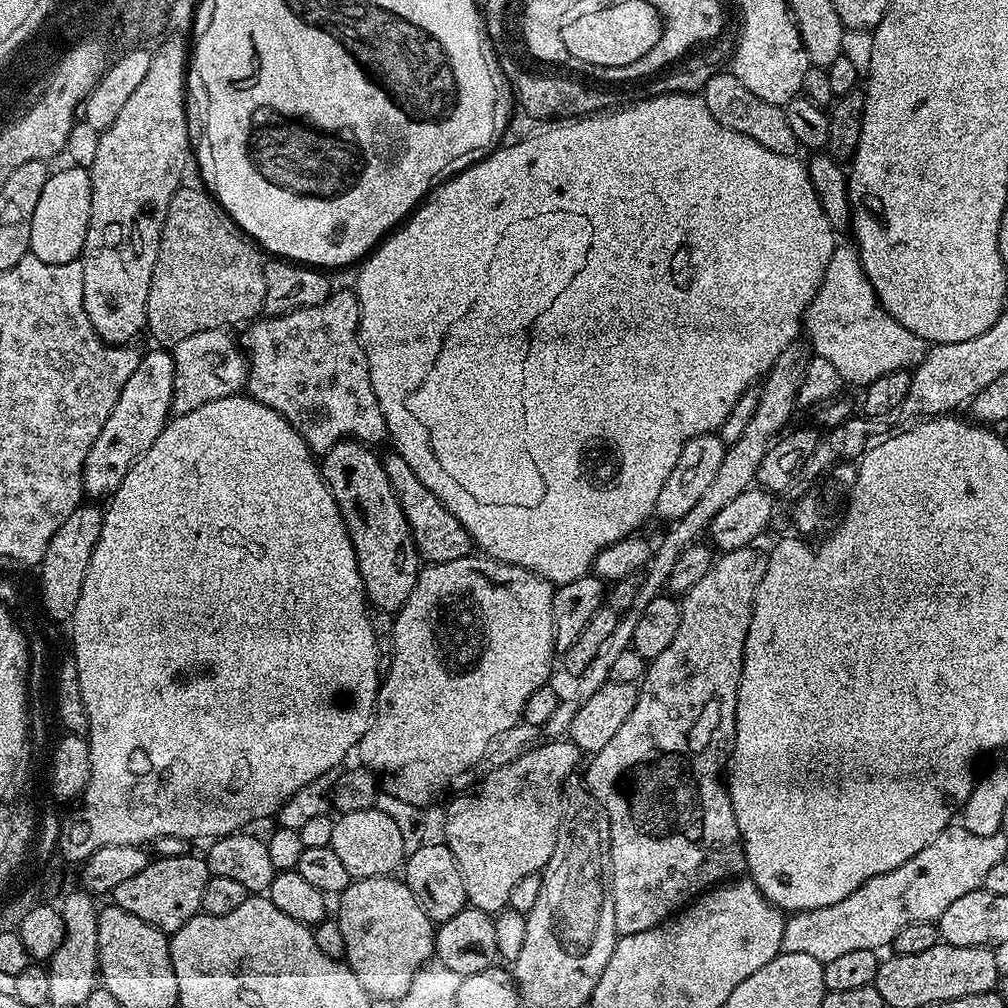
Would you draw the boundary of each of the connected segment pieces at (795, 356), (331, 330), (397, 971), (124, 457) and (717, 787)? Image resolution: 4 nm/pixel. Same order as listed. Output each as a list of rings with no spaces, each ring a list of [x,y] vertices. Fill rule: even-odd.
[[[800,342],[791,344],[775,360],[774,366],[763,379],[762,385],[764,384],[764,386],[757,393],[757,407],[754,414],[740,436],[740,440],[725,449],[714,482],[705,489],[702,498],[698,500],[698,506],[694,506],[681,520],[673,521],[673,524],[667,527],[670,529],[667,530],[660,544],[655,545],[652,559],[641,575],[641,584],[633,599],[633,605],[622,614],[630,622],[639,623],[643,611],[650,606],[654,598],[661,595],[662,589],[669,580],[670,571],[673,570],[678,560],[678,555],[682,554],[683,550],[689,548],[707,531],[714,515],[718,514],[723,506],[755,483],[758,466],[762,464],[762,459],[769,452],[775,440],[785,431],[784,426],[789,422],[792,412],[795,413],[798,386],[801,385],[805,368],[810,359],[807,347],[804,344],[803,347],[802,344]]]
[[[352,290],[333,291],[324,302],[313,308],[299,308],[281,316],[265,315],[247,325],[247,395],[262,402],[262,406],[270,406],[270,410],[278,410],[278,414],[298,430],[314,454],[329,452],[341,438],[355,438],[372,446],[389,439],[388,427],[370,382],[370,366],[360,345],[359,330],[360,307]]]
[[[390,875],[365,880],[353,879],[352,885],[339,893],[338,900],[340,900],[338,919],[342,926],[342,938],[346,938],[344,960],[358,978],[358,982],[362,982],[362,990],[366,990],[376,1002],[380,1000],[391,1002],[402,998],[402,994],[410,990],[414,974],[418,974],[420,967],[433,959],[436,947],[434,925],[422,910],[418,898],[414,898],[411,890],[404,885],[403,879]]]
[[[153,347],[153,352],[144,352],[141,355],[138,366],[134,370],[134,374],[130,374],[130,378],[126,378],[126,386],[122,386],[122,394],[118,394],[118,402],[114,402],[114,410],[110,410],[110,418],[106,418],[106,426],[102,426],[102,430],[98,430],[98,438],[94,438],[94,446],[90,446],[90,454],[86,454],[86,462],[84,463],[84,495],[88,498],[96,498],[92,496],[111,497],[113,492],[118,490],[118,486],[122,486],[122,478],[126,478],[126,474],[130,470],[130,466],[138,459],[142,452],[154,442],[154,438],[158,438],[158,434],[163,430],[164,425],[170,419],[172,412],[172,387],[174,386],[174,362],[172,361],[171,351],[165,350],[163,347]]]
[[[749,546],[749,547],[747,547],[747,548],[739,548],[739,549],[738,549],[738,550],[734,550],[734,551],[733,551],[733,552],[726,552],[726,553],[723,553],[723,554],[720,554],[720,555],[717,555],[717,556],[716,556],[716,557],[715,557],[715,559],[713,559],[713,561],[712,561],[712,565],[711,565],[711,566],[710,566],[710,570],[706,570],[706,575],[705,575],[705,576],[704,576],[704,577],[703,577],[703,578],[701,578],[701,580],[700,580],[700,581],[699,581],[699,582],[697,582],[697,583],[696,583],[696,584],[695,584],[695,586],[693,586],[693,588],[692,588],[692,589],[691,589],[691,590],[689,590],[689,591],[688,591],[688,592],[685,592],[685,593],[683,593],[683,596],[682,596],[682,603],[681,603],[681,606],[680,606],[680,609],[681,609],[681,610],[682,610],[682,622],[681,622],[681,623],[680,623],[680,625],[679,625],[679,626],[678,626],[678,634],[674,634],[674,642],[670,642],[670,646],[666,646],[666,650],[662,650],[662,654],[658,654],[658,658],[654,658],[654,659],[653,659],[653,660],[651,660],[651,661],[650,661],[650,663],[649,663],[649,664],[648,664],[648,665],[647,665],[647,668],[646,668],[646,671],[645,671],[645,673],[644,673],[644,679],[643,679],[643,680],[641,680],[641,681],[639,681],[639,684],[638,684],[638,687],[639,687],[639,690],[640,690],[640,693],[639,693],[639,694],[638,694],[638,702],[634,702],[634,710],[630,710],[630,718],[626,718],[626,722],[622,722],[622,727],[621,727],[621,728],[619,728],[619,730],[618,730],[618,734],[614,734],[614,738],[610,738],[610,742],[606,742],[606,746],[602,746],[602,750],[598,750],[598,751],[597,751],[597,752],[595,752],[595,753],[594,753],[594,755],[593,755],[593,756],[592,756],[592,757],[591,757],[591,759],[589,759],[589,760],[592,760],[592,761],[590,761],[590,762],[589,762],[589,764],[588,764],[588,784],[586,784],[586,786],[587,786],[587,789],[588,789],[588,790],[589,790],[589,791],[590,791],[590,792],[591,792],[591,793],[592,793],[592,795],[593,795],[593,796],[595,796],[595,797],[596,797],[596,800],[597,800],[597,801],[599,801],[599,803],[600,803],[600,804],[601,804],[601,805],[602,805],[602,807],[604,807],[604,809],[605,809],[605,810],[606,810],[606,818],[610,818],[610,862],[611,862],[611,863],[612,863],[612,897],[613,897],[613,898],[614,898],[614,926],[615,926],[615,927],[616,927],[616,931],[617,931],[617,933],[619,933],[619,935],[620,935],[620,936],[629,936],[629,935],[630,935],[630,934],[638,934],[638,933],[639,933],[639,932],[641,932],[641,931],[642,931],[642,930],[650,930],[650,929],[651,929],[651,928],[656,928],[656,927],[658,927],[658,926],[659,926],[659,924],[662,924],[662,923],[664,923],[664,921],[665,921],[665,920],[667,920],[667,919],[669,919],[669,917],[671,917],[671,916],[672,916],[672,915],[673,915],[673,914],[675,914],[675,913],[677,913],[677,912],[679,912],[679,911],[681,911],[681,909],[683,909],[683,908],[684,908],[684,907],[685,907],[685,905],[687,905],[687,904],[688,904],[688,903],[689,903],[689,902],[691,902],[691,901],[693,901],[693,900],[695,900],[695,899],[696,899],[696,897],[697,897],[697,896],[699,896],[699,895],[701,895],[701,894],[703,894],[703,893],[705,893],[705,892],[707,892],[707,891],[708,891],[708,889],[709,889],[709,888],[711,888],[711,887],[713,887],[713,886],[716,886],[716,885],[719,885],[719,884],[720,884],[720,883],[721,883],[721,882],[728,882],[728,881],[731,881],[731,880],[732,880],[732,879],[733,879],[733,878],[736,878],[736,877],[739,877],[739,876],[740,876],[740,875],[741,875],[741,873],[743,873],[743,872],[744,872],[744,871],[745,871],[745,866],[744,866],[744,843],[742,843],[742,842],[741,842],[741,841],[740,841],[740,831],[739,831],[739,830],[738,830],[738,822],[737,822],[737,821],[736,821],[736,819],[735,819],[735,818],[734,818],[734,806],[733,806],[733,805],[732,805],[732,803],[731,803],[731,802],[730,802],[730,794],[729,794],[729,793],[728,793],[728,786],[727,786],[727,783],[726,783],[726,780],[725,780],[725,777],[724,777],[724,775],[725,775],[725,772],[726,772],[726,761],[727,761],[727,760],[728,760],[728,759],[729,759],[729,756],[730,756],[730,753],[731,753],[731,751],[732,751],[732,739],[733,739],[733,738],[734,738],[734,737],[735,737],[735,736],[736,736],[736,695],[737,695],[737,694],[738,694],[738,686],[739,686],[739,685],[740,685],[740,679],[741,679],[741,678],[742,678],[742,662],[743,662],[743,661],[744,661],[744,647],[745,647],[745,646],[746,646],[746,634],[747,634],[747,633],[748,633],[748,631],[749,631],[749,630],[750,630],[750,618],[751,618],[751,617],[752,617],[752,607],[754,607],[754,594],[755,594],[755,593],[756,593],[756,591],[757,591],[757,590],[758,590],[758,582],[762,582],[762,574],[766,574],[766,566],[767,566],[767,565],[768,565],[768,557],[767,557],[767,555],[765,555],[765,553],[764,553],[764,552],[763,552],[763,551],[762,551],[762,552],[761,552],[761,553],[760,553],[760,552],[759,552],[759,550],[758,550],[758,549],[759,549],[759,547],[756,547],[756,546]]]

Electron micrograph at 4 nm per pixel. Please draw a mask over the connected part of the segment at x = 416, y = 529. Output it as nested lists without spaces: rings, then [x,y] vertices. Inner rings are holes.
[[[388,450],[380,456],[380,465],[386,470],[386,478],[390,478],[390,486],[402,506],[402,514],[406,514],[406,522],[412,531],[412,540],[416,543],[416,551],[421,561],[429,564],[438,562],[454,562],[454,558],[466,558],[473,555],[474,545],[470,534],[422,482],[418,482],[418,474],[410,470],[406,458],[394,450]]]

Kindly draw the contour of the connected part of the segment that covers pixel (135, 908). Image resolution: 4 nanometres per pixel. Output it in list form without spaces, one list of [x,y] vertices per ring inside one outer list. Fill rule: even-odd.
[[[199,855],[179,856],[178,858],[149,859],[146,870],[134,874],[127,882],[118,882],[118,886],[110,893],[111,903],[134,914],[134,918],[142,918],[159,932],[171,934],[177,932],[186,922],[190,922],[200,912],[202,894],[206,890],[206,882],[210,875],[207,859]]]

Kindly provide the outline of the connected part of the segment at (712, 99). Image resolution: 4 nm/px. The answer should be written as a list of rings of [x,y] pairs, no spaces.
[[[731,70],[714,74],[714,78],[710,78],[710,82],[706,82],[702,95],[710,114],[714,114],[714,118],[718,118],[718,122],[722,122],[722,126],[726,126],[738,134],[746,134],[746,138],[754,138],[754,142],[758,142],[758,146],[766,146],[766,150],[770,150],[774,154],[791,156],[797,151],[798,145],[790,130],[790,125],[786,122],[783,107],[770,102],[762,102],[762,98],[758,98],[758,94],[750,94],[750,90],[746,90],[746,86],[742,86],[742,82],[738,82],[738,78]]]

